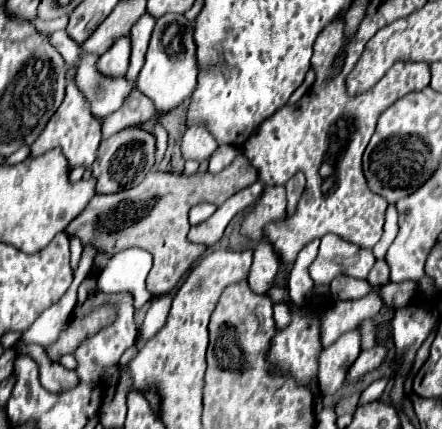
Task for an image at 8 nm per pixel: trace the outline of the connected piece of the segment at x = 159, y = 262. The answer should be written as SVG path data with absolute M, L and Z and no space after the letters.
M241 147L239 155L231 161L231 165L227 165L217 175L211 175L209 171L195 175L151 171L137 187L113 195L95 195L87 203L83 213L79 213L79 217L75 217L67 225L65 233L69 237L81 239L83 247L91 245L97 253L107 253L109 257L129 247L141 247L149 251L153 255L153 267L147 277L147 291L151 295L163 295L177 287L181 277L207 249L205 245L195 245L187 241L187 233L191 229L187 221L189 209L201 201L223 205L231 195L253 185L257 179L257 169L247 161Z

